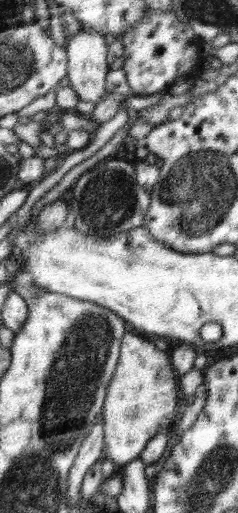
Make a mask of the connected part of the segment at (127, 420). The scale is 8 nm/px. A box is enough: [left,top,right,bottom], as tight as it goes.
[101,333,181,467]

